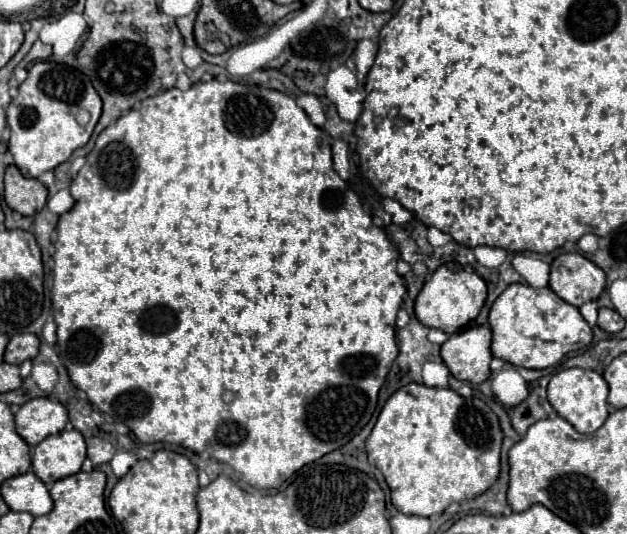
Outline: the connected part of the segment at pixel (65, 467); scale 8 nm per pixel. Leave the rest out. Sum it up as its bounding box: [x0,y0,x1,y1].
[31,429,83,485]

